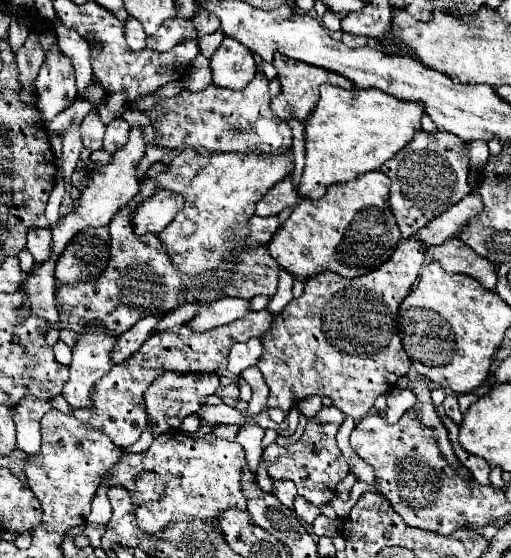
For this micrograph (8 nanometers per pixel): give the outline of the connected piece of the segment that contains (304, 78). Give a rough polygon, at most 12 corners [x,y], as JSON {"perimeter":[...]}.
{"perimeter":[[273,55],[281,121],[305,121],[323,83],[351,89],[337,73]]}

